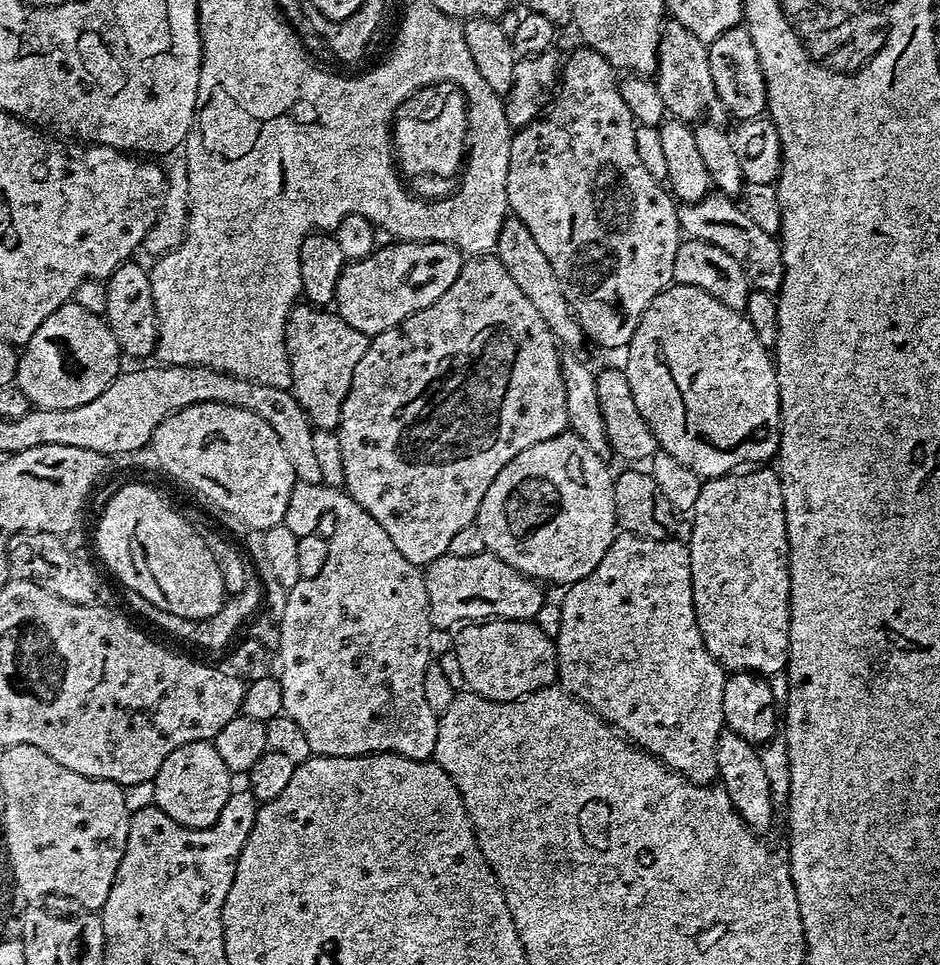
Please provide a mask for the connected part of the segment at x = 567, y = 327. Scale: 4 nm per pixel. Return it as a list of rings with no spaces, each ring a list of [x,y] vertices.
[[[515,218],[505,220],[498,234],[495,255],[500,257],[502,266],[506,266],[510,278],[514,278],[514,283],[522,289],[522,294],[526,294],[526,298],[530,298],[530,303],[537,308],[538,314],[542,314],[542,322],[550,326],[553,336],[561,345],[576,346],[572,344],[585,343],[584,331],[576,321],[576,313],[572,311],[564,297],[564,291],[558,282],[558,274],[554,274],[546,254],[542,254],[538,242],[534,242],[530,230],[526,230],[521,220]]]

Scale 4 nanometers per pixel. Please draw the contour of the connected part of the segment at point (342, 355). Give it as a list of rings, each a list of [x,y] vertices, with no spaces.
[[[297,302],[286,320],[284,355],[290,362],[291,393],[306,410],[313,429],[336,430],[342,418],[342,402],[350,394],[350,382],[354,382],[354,366],[362,362],[362,354],[368,349],[369,336],[362,330],[354,330],[335,311],[307,302]]]

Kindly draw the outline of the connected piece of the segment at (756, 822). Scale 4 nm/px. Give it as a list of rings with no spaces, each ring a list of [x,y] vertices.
[[[725,730],[718,734],[714,762],[719,787],[726,790],[726,794],[730,798],[734,810],[742,818],[742,822],[752,832],[764,834],[776,816],[776,808],[772,805],[774,803],[772,785],[766,778],[766,766],[762,766],[762,758],[757,745],[746,742],[746,738]]]

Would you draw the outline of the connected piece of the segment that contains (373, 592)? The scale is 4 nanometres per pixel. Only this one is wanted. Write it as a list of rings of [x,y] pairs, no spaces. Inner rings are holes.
[[[297,480],[294,490],[290,490],[292,504],[329,504],[331,507],[332,532],[328,536],[330,558],[326,558],[326,566],[322,566],[322,574],[318,578],[306,578],[292,588],[287,589],[284,609],[280,612],[280,656],[278,652],[278,679],[282,686],[283,715],[288,716],[306,734],[306,742],[310,742],[310,750],[314,756],[372,756],[375,752],[393,752],[411,760],[432,760],[434,742],[438,738],[436,721],[438,714],[426,706],[426,693],[422,690],[422,678],[426,666],[433,659],[432,632],[434,625],[428,619],[428,595],[424,585],[424,572],[417,565],[402,558],[398,546],[390,542],[390,534],[354,502],[347,491],[330,488],[326,484],[311,484]]]

